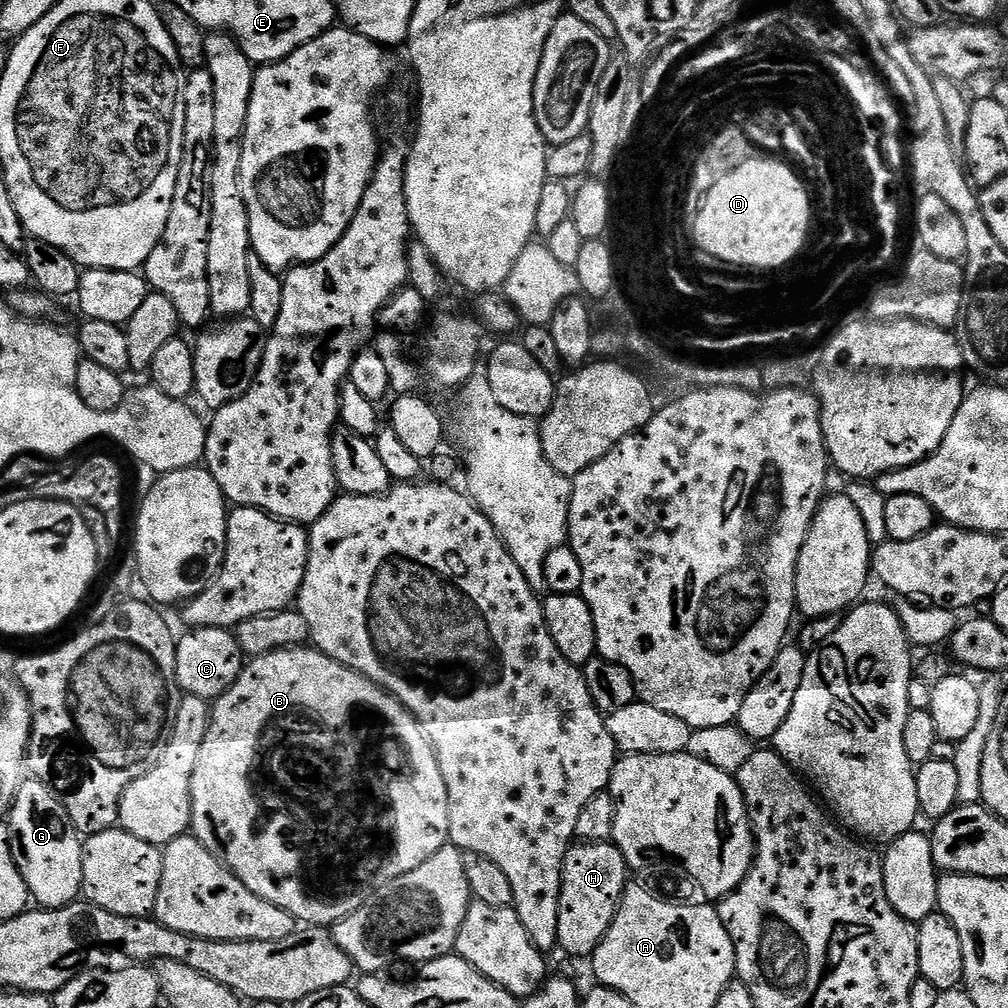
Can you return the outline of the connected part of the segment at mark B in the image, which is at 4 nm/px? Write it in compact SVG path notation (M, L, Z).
M297 646L280 648L276 652L249 659L236 683L216 697L211 705L206 738L192 775L190 828L202 846L224 861L251 892L286 910L301 925L333 926L339 920L354 915L360 907L363 909L377 895L375 892L379 888L387 889L391 880L399 881L408 876L449 843L450 805L436 751L416 717L408 713L392 695L353 668L339 664L314 646Z

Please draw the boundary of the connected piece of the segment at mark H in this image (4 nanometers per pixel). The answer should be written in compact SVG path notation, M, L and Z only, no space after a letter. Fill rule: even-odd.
M576 842L564 859L558 906L558 944L572 956L591 957L610 930L630 883L622 850L612 842Z

